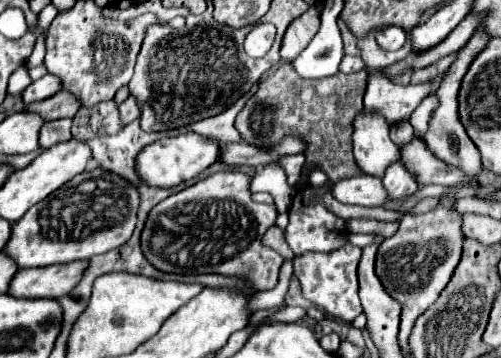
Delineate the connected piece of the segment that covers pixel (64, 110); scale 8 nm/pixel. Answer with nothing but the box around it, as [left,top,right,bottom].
[25,89,81,121]

